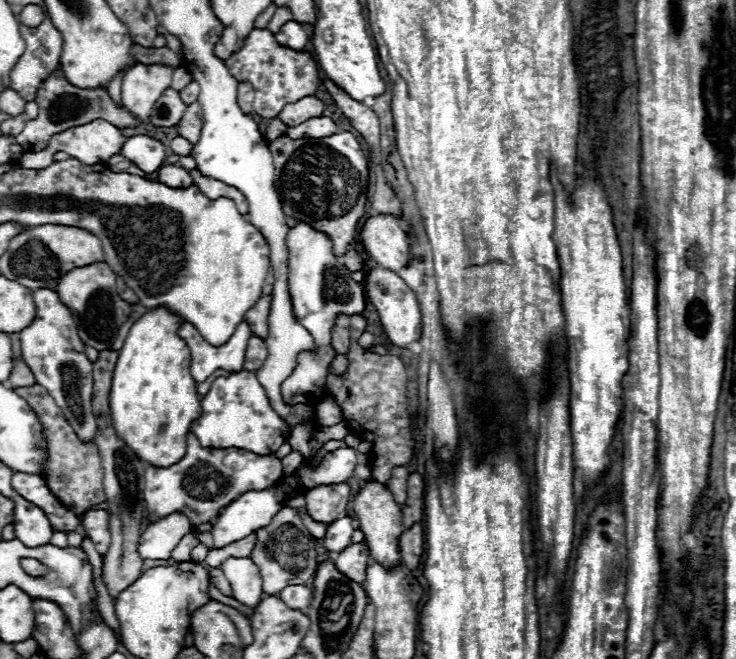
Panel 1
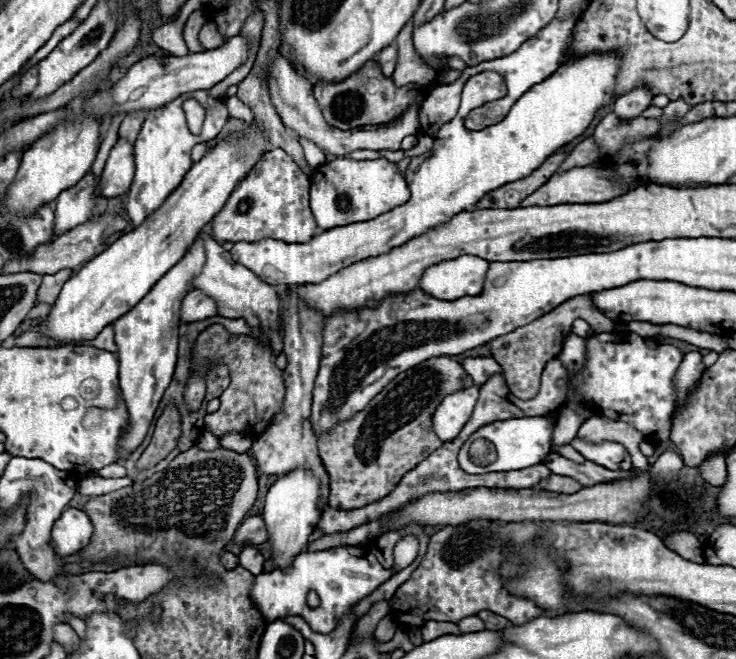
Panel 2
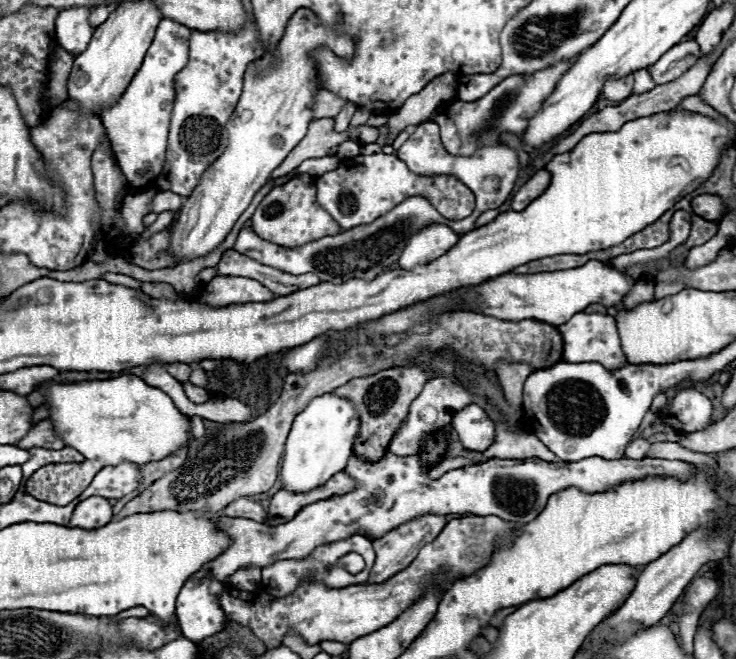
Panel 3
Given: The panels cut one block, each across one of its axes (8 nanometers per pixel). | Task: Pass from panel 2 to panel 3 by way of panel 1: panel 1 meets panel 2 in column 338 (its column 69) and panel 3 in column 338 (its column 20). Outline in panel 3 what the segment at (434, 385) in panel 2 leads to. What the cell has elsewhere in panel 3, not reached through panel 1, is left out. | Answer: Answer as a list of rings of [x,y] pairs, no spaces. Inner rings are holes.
[[[396,366],[368,378],[354,378],[352,382],[346,382],[334,390],[334,394],[340,394],[342,398],[350,398],[350,402],[356,406],[356,412],[360,414],[360,430],[354,442],[354,454],[358,458],[378,462],[386,454],[390,440],[406,422],[410,404],[418,398],[430,376],[432,374],[428,370],[418,366]]]

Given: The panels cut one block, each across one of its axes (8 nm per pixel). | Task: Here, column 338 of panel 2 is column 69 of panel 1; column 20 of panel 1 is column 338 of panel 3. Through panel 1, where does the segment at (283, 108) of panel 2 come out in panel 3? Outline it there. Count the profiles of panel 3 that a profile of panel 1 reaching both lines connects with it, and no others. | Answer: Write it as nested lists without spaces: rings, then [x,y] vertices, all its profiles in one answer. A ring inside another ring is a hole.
[[[324,156],[324,158],[308,159],[298,166],[300,174],[306,173],[313,177],[320,177],[326,172],[334,170],[336,166],[340,166],[340,158],[338,156]]]

